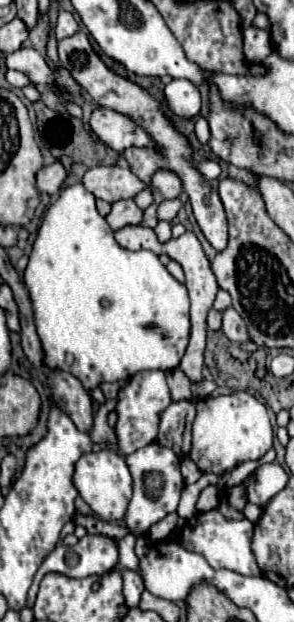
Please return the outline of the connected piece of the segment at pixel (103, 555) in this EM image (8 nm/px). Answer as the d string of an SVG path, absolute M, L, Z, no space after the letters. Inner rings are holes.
M87 534L85 538L81 538L75 546L57 546L47 558L45 562L41 564L41 568L37 570L35 574L35 580L29 588L29 594L27 594L27 606L33 606L35 598L37 598L37 590L39 590L39 582L45 574L49 572L59 572L61 576L67 576L67 578L87 578L87 576L97 576L101 572L107 572L111 570L115 564L117 564L117 542L111 540L109 536L101 536L101 534Z

